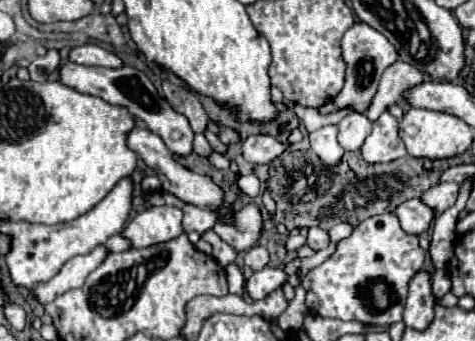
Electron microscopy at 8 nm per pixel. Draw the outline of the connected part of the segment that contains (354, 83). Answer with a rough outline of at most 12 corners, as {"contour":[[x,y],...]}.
{"contour":[[356,22],[342,36],[346,82],[332,102],[364,112],[382,72],[398,60],[378,30]]}

